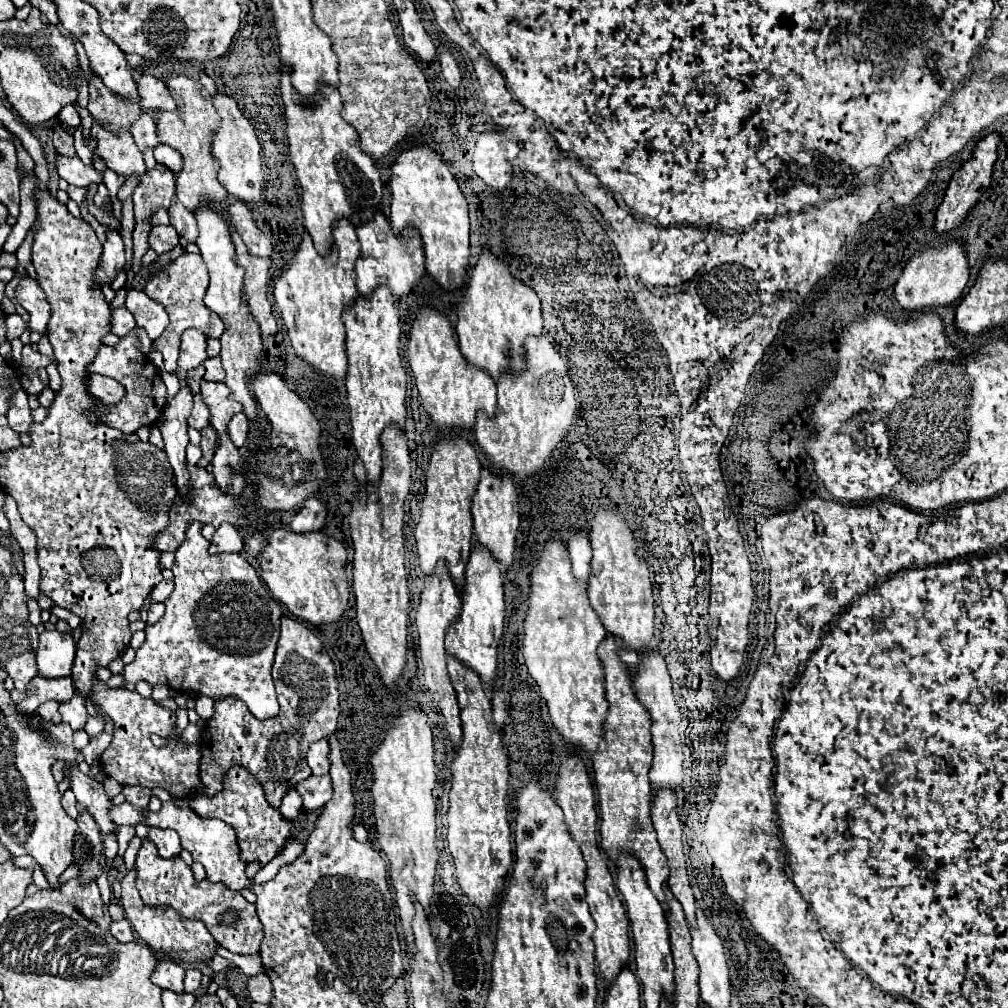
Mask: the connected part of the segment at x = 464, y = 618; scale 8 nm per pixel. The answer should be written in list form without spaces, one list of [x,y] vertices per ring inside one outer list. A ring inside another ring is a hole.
[[[476,544],[466,566],[466,584],[462,588],[462,612],[446,636],[446,652],[458,662],[462,662],[466,668],[478,672],[480,680],[486,686],[492,686],[496,682],[498,642],[504,634],[504,618],[506,606],[502,592],[502,568],[480,544]]]

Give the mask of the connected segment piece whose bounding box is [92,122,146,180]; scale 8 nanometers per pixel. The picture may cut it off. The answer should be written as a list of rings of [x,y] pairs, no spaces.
[[[92,124],[92,136],[98,140],[96,154],[104,160],[104,164],[114,170],[118,176],[128,180],[130,176],[144,176],[146,166],[142,152],[136,148],[136,142],[130,134],[112,134],[102,128],[102,124]]]

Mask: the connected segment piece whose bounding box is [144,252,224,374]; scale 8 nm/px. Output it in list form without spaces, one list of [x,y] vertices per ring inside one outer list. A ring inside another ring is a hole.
[[[184,252],[182,256],[178,256],[176,260],[168,262],[166,266],[160,268],[160,272],[156,272],[150,282],[146,284],[146,294],[150,298],[154,298],[156,302],[160,302],[168,316],[170,316],[170,324],[168,328],[154,340],[154,350],[162,352],[164,356],[164,364],[166,364],[166,372],[176,372],[178,370],[178,344],[180,344],[180,334],[188,328],[196,328],[200,332],[204,332],[206,338],[218,338],[224,332],[224,324],[222,320],[206,308],[204,304],[204,292],[208,288],[208,272],[204,262],[200,260],[200,254],[190,254]]]

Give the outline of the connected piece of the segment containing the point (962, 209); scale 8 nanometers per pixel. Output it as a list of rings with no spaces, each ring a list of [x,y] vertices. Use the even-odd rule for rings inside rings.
[[[996,132],[988,134],[986,138],[982,138],[974,150],[974,156],[970,162],[966,162],[958,172],[954,172],[952,180],[950,180],[950,186],[944,194],[944,200],[942,204],[938,206],[936,210],[936,224],[934,224],[934,232],[940,236],[940,234],[946,234],[958,226],[962,226],[966,220],[968,220],[968,214],[970,210],[976,206],[978,198],[984,194],[986,186],[990,186],[990,180],[992,180],[992,166],[998,158],[996,154],[996,148],[998,148],[998,142],[1000,142],[1000,136]]]

